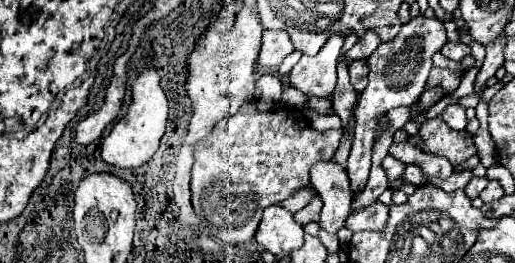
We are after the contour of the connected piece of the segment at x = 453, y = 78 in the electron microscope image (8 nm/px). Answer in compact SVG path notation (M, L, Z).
M433 69L433 73L427 79L427 87L441 85L445 95L449 95L449 93L453 93L457 89L459 81L461 81L461 75L457 71L451 71L451 69Z

